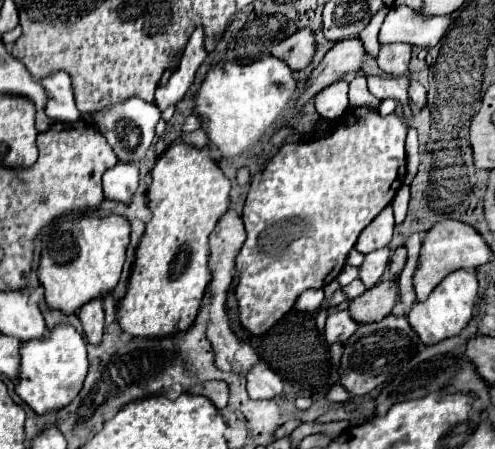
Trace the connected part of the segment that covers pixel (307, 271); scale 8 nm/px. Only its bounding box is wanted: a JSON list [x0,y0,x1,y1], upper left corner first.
[236,107,408,335]

